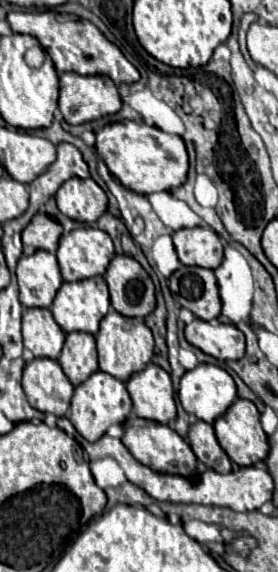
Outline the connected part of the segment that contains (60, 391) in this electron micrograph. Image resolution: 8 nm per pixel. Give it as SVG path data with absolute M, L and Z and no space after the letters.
M37 357L23 369L23 391L31 407L63 417L69 409L73 385L55 359Z

